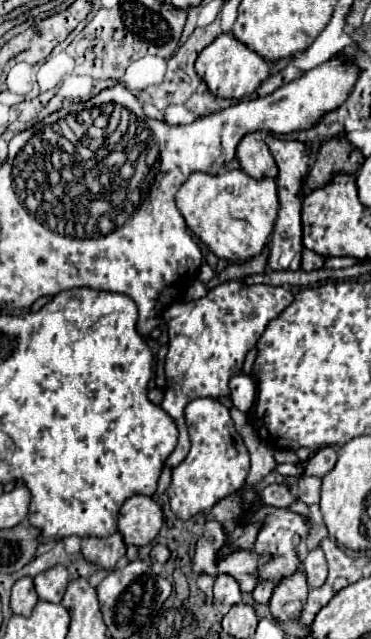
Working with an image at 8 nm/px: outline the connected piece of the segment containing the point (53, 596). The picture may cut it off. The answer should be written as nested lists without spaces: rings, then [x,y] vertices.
[[[57,564],[55,568],[49,568],[47,572],[41,572],[39,576],[35,576],[33,582],[35,582],[35,590],[39,594],[39,600],[61,602],[65,588],[69,584],[69,572],[67,572],[67,568]]]

